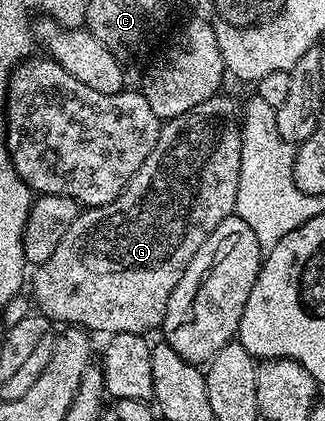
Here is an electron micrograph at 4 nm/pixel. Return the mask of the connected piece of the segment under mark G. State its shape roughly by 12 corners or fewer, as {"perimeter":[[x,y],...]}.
{"perimeter":[[242,109],[163,122],[85,208],[30,297],[53,323],[148,335],[236,212]]}

